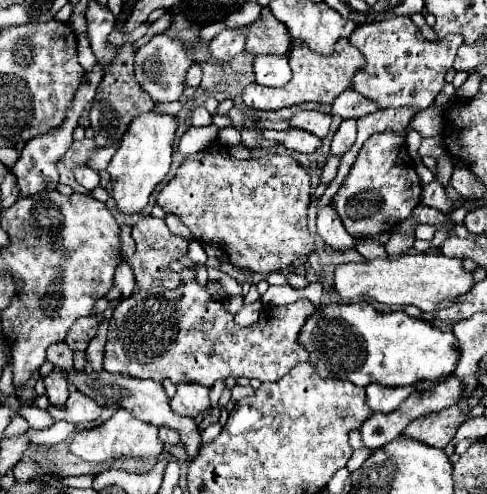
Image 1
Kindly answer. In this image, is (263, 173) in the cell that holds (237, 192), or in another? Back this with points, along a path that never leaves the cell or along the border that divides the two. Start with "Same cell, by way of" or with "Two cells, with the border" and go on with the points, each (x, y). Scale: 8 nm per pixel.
Same cell, by way of (240, 169), (249, 169)

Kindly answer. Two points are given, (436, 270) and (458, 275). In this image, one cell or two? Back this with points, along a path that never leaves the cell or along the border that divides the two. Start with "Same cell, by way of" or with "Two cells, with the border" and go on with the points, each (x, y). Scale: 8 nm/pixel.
Same cell, by way of (454, 269)

